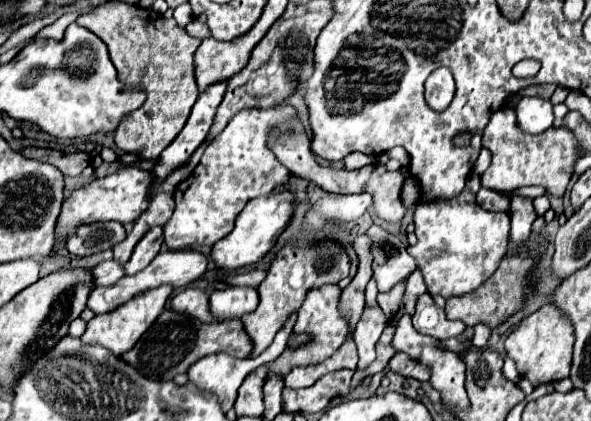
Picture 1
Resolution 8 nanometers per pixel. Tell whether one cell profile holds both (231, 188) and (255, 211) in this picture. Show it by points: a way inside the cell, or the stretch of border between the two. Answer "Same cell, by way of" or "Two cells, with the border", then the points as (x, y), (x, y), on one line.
Two cells, with the border (210, 250), (215, 243), (231, 234), (231, 231), (235, 228), (236, 218), (247, 206), (247, 203), (251, 202), (251, 199), (273, 193)

